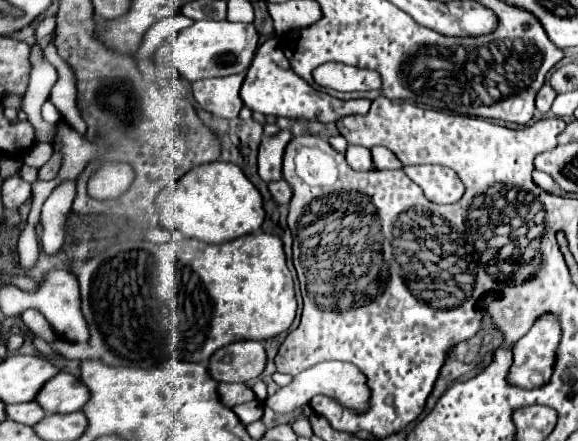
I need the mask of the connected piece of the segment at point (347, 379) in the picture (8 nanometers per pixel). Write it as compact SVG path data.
M323 362L323 364L317 364L317 366L297 374L291 380L291 384L287 384L285 388L279 388L277 394L267 398L267 404L275 412L291 412L291 410L301 408L303 404L309 404L309 400L319 394L337 400L339 404L343 404L345 408L349 408L353 412L363 412L363 410L367 412L369 400L371 400L371 390L367 388L367 378L363 376L363 372L359 368L355 368L353 364L347 364L347 362Z

